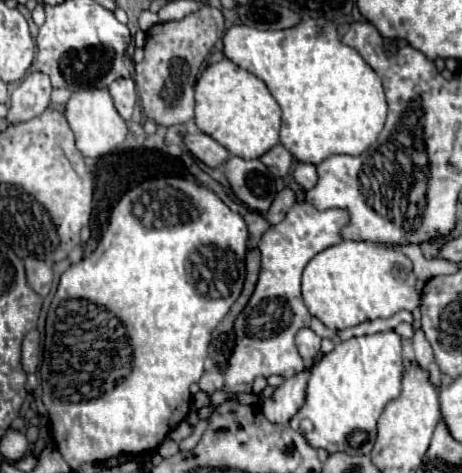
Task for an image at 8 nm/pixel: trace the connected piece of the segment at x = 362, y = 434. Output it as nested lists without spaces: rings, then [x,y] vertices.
[[[393,329],[381,331],[375,335],[361,335],[351,337],[335,345],[331,353],[327,353],[311,371],[311,379],[307,385],[305,405],[297,411],[291,419],[291,427],[301,431],[309,445],[323,447],[329,451],[345,451],[349,455],[369,455],[377,437],[377,419],[383,407],[393,401],[401,393],[401,379],[403,379],[403,355],[401,355],[401,335]]]

